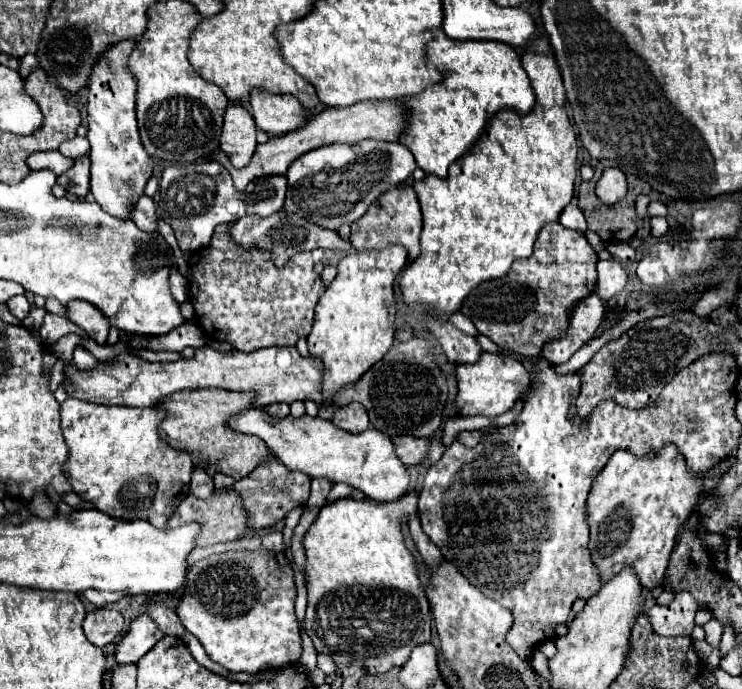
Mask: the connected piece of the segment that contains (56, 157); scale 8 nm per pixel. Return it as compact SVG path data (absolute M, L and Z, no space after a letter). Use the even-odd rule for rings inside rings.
M33 152L27 158L27 166L31 170L51 170L53 174L61 176L69 166L73 166L71 158L65 158L61 152Z

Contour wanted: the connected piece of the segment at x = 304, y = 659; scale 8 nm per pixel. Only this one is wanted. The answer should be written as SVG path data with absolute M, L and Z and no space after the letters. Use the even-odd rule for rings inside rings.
M301 630L301 636L303 636L303 654L301 654L301 658L299 658L299 664L305 668L305 670L313 670L315 668L315 658L317 658L317 652L313 650L313 646L311 646L311 642L307 640L309 636L305 636L305 632Z

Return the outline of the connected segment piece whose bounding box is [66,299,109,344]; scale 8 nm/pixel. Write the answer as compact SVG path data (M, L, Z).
M77 299L67 304L66 310L70 321L84 329L89 338L93 338L97 344L107 342L109 322L105 322L105 316L95 306L89 306L87 301Z

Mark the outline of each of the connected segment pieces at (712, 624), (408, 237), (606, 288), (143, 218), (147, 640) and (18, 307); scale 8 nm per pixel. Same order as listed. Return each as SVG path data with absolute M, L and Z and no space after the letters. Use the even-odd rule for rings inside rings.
M709 620L709 622L703 626L703 630L705 630L705 640L707 640L713 648L717 648L719 642L721 642L723 626L721 626L717 620Z
M391 186L385 194L381 194L373 206L363 214L361 220L351 224L351 244L357 252L365 250L381 250L387 244L399 244L407 250L409 262L417 260L419 256L419 234L421 234L421 210L417 194L411 186Z
M611 258L611 260L597 262L595 294L599 294L599 298L603 302L609 302L611 296L621 292L621 288L625 288L625 282L627 282L627 272L625 272L625 268L621 266L619 260Z
M141 196L139 202L135 204L133 212L131 212L131 220L145 232L149 234L157 234L159 228L157 228L157 212L155 212L155 202L153 198L149 196Z
M147 614L137 616L113 652L115 664L137 664L161 638L161 630Z
M15 296L15 298L9 298L7 302L7 308L9 312L17 318L17 320L23 320L27 314L29 314L29 300L25 296Z

